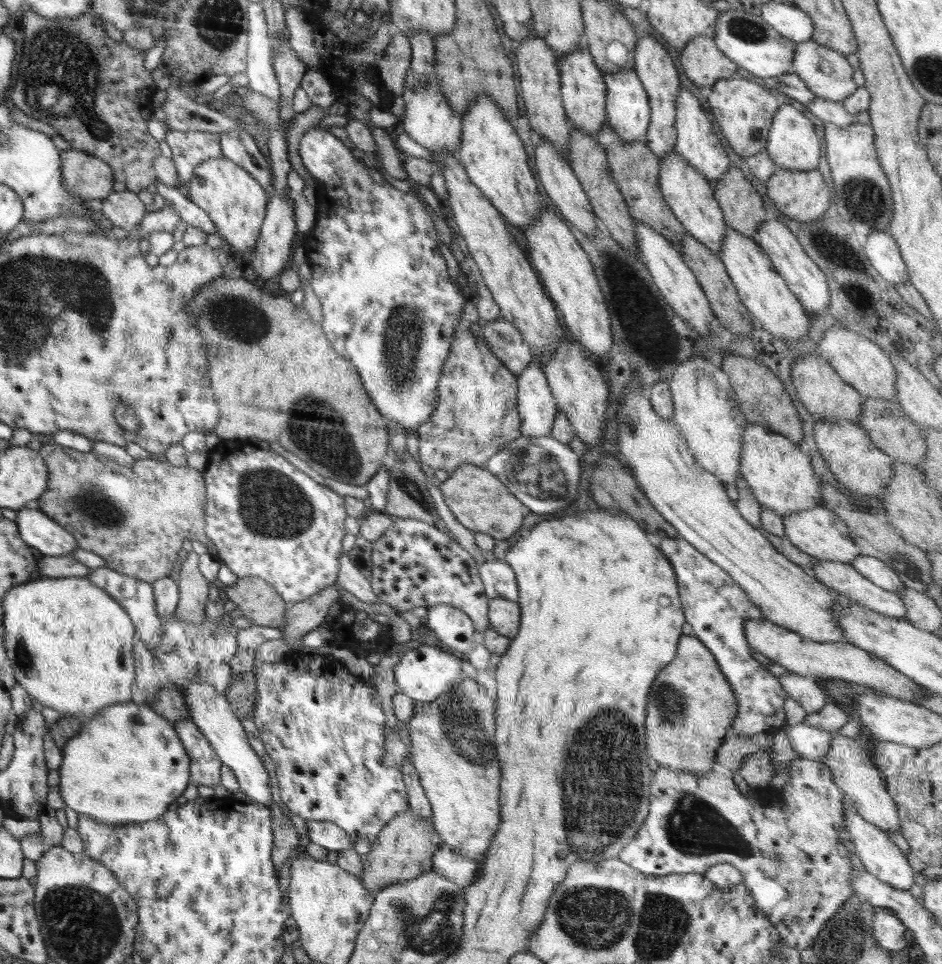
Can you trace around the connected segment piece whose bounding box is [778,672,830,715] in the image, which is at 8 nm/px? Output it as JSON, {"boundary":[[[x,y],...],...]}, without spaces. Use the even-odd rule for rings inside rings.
{"boundary":[[[789,672],[778,677],[778,680],[788,698],[803,706],[808,715],[818,712],[824,705],[830,703],[824,690],[817,686],[815,678]]]}

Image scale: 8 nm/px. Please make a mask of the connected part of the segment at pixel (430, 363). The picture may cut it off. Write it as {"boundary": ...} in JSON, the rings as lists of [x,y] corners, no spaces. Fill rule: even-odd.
{"boundary":[[[315,126],[304,132],[300,137],[299,156],[307,171],[317,180],[317,220],[315,227],[310,234],[304,237],[302,245],[305,251],[305,262],[312,268],[311,289],[319,298],[323,322],[321,327],[326,338],[331,342],[331,347],[343,358],[346,358],[356,367],[356,372],[360,375],[362,386],[367,390],[372,402],[380,411],[386,422],[398,423],[408,432],[412,428],[417,432],[418,425],[425,423],[430,414],[434,412],[437,405],[437,386],[441,375],[442,365],[450,356],[450,343],[453,343],[453,332],[457,329],[457,324],[463,318],[463,308],[467,299],[459,288],[458,283],[449,279],[449,272],[446,268],[446,260],[440,253],[438,247],[439,235],[434,227],[434,222],[424,208],[424,197],[415,189],[400,191],[390,185],[384,179],[382,173],[373,168],[367,161],[358,161],[351,153],[351,149],[336,138],[326,128]]]}

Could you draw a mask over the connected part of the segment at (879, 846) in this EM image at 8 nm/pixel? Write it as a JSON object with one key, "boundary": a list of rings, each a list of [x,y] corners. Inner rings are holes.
{"boundary":[[[846,809],[843,813],[845,818],[845,830],[850,834],[850,849],[860,858],[865,870],[878,877],[878,880],[900,890],[909,890],[917,881],[919,875],[913,870],[907,856],[898,849],[898,846],[890,840],[888,833],[874,824],[866,822],[860,815]]]}

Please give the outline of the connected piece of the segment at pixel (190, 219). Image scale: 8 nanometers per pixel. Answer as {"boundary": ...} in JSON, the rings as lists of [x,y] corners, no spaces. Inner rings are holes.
{"boundary":[[[157,180],[155,185],[158,190],[157,193],[169,202],[172,209],[180,215],[181,219],[184,220],[188,226],[199,228],[207,235],[210,232],[216,234],[216,227],[214,227],[214,223],[210,221],[210,217],[206,215],[206,212],[196,206],[188,197],[184,196],[178,188],[175,186],[166,186],[166,184],[160,180]]]}

